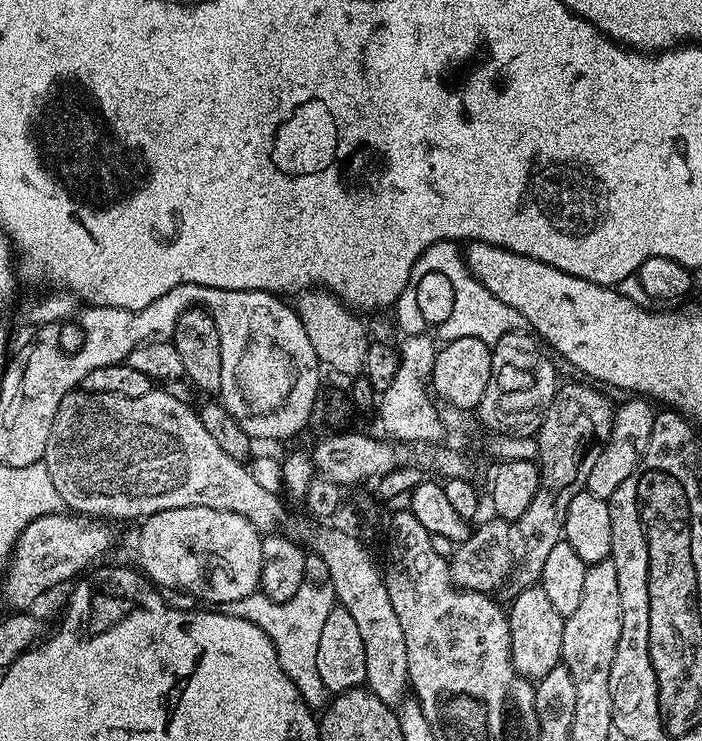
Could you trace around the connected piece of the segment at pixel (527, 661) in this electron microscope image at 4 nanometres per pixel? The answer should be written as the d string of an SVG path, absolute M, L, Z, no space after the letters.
M539 586L519 589L515 595L512 608L507 609L512 664L525 678L538 682L546 674L550 674L550 670L554 670L556 664L561 663L565 616L558 614L558 610L554 610L546 590L542 590Z

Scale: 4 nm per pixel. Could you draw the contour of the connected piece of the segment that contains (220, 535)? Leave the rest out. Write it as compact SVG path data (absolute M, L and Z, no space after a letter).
M182 506L178 510L162 510L153 516L143 517L139 525L140 533L136 536L136 556L140 559L139 567L143 575L147 576L153 584L161 589L173 588L176 592L189 592L200 600L209 600L212 606L227 606L233 604L238 598L246 598L246 594L257 591L260 586L260 575L262 574L262 534L249 520L234 514L230 510L214 510L210 506Z

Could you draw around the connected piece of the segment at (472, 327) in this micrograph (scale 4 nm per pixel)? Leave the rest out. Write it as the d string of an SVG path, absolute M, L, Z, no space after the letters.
M439 240L426 246L426 250L418 258L418 262L414 262L412 274L413 277L418 278L422 274L431 272L446 274L446 278L450 278L454 286L454 314L450 314L450 318L446 318L446 322L438 325L441 341L478 338L491 346L498 342L498 338L502 338L502 334L510 334L521 327L522 317L518 310L514 306L502 302L502 298L490 294L490 290L486 290L486 286L482 286L480 279L469 270L465 253L457 241Z

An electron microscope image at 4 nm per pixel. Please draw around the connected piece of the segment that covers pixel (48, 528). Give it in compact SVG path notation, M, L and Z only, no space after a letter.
M64 510L34 518L34 522L30 522L26 530L22 530L6 565L8 577L4 580L4 600L9 604L8 608L31 609L31 604L39 596L46 595L51 588L56 588L67 580L75 581L81 573L91 569L95 565L92 563L112 544L111 527L113 525L103 519L69 514Z

